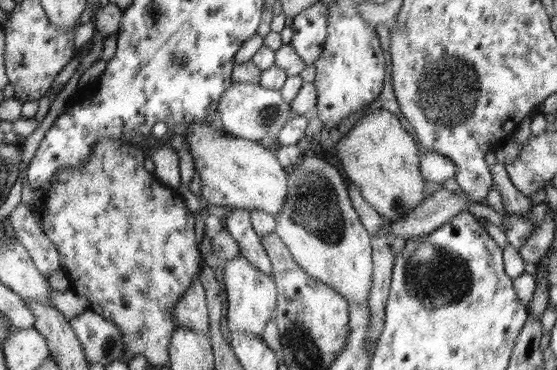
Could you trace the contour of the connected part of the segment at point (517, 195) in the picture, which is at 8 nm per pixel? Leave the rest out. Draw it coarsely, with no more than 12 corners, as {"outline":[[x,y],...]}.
{"outline":[[503,164],[491,167],[493,184],[509,215],[531,213],[525,197],[509,179]]}

